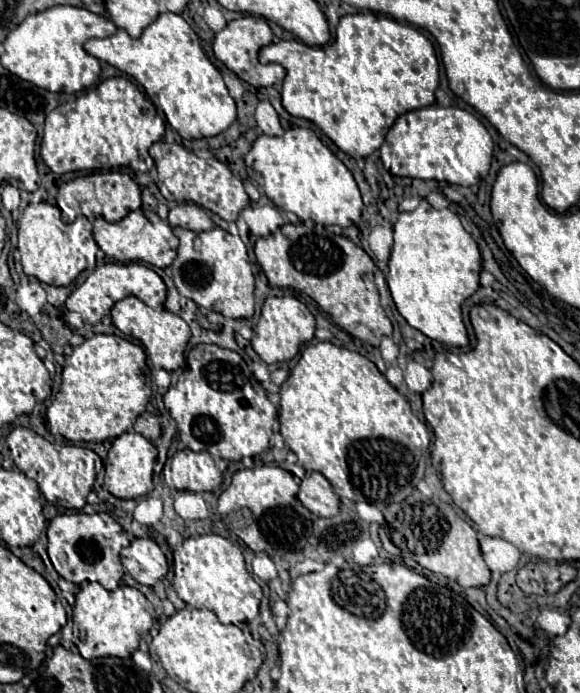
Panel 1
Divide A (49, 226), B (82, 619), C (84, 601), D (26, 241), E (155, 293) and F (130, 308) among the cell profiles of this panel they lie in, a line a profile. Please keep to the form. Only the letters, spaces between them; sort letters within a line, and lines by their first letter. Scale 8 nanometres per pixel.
A D
B C
E
F

